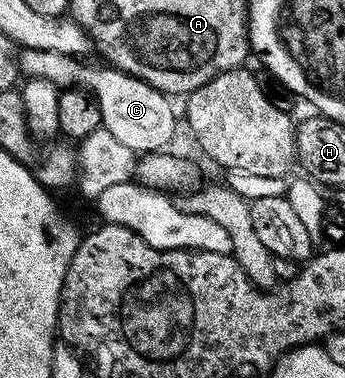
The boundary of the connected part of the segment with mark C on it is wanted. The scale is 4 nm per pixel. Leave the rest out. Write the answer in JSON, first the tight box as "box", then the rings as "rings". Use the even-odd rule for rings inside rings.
{"box":[19,49,177,155],"rings":[[[26,49],[20,54],[19,69],[26,78],[38,77],[62,90],[74,87],[88,89],[99,103],[103,128],[115,135],[119,143],[133,149],[137,155],[168,150],[177,133],[177,117],[173,114],[172,103],[169,102],[172,100],[147,82],[124,73],[122,69],[92,69],[83,62],[84,60],[55,51]]]}

